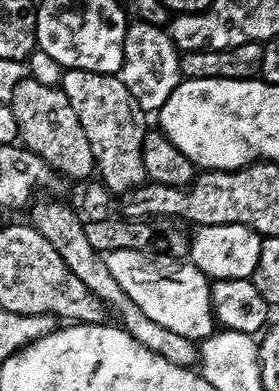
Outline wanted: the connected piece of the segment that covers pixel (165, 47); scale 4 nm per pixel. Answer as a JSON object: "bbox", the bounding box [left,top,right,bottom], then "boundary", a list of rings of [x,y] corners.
{"bbox":[119,20,183,112],"boundary":[[[136,20],[130,21],[125,28],[123,40],[123,64],[119,75],[127,92],[135,96],[135,104],[146,112],[159,112],[167,104],[167,96],[183,79],[181,77],[181,54],[171,40],[165,26],[156,26]]]}

